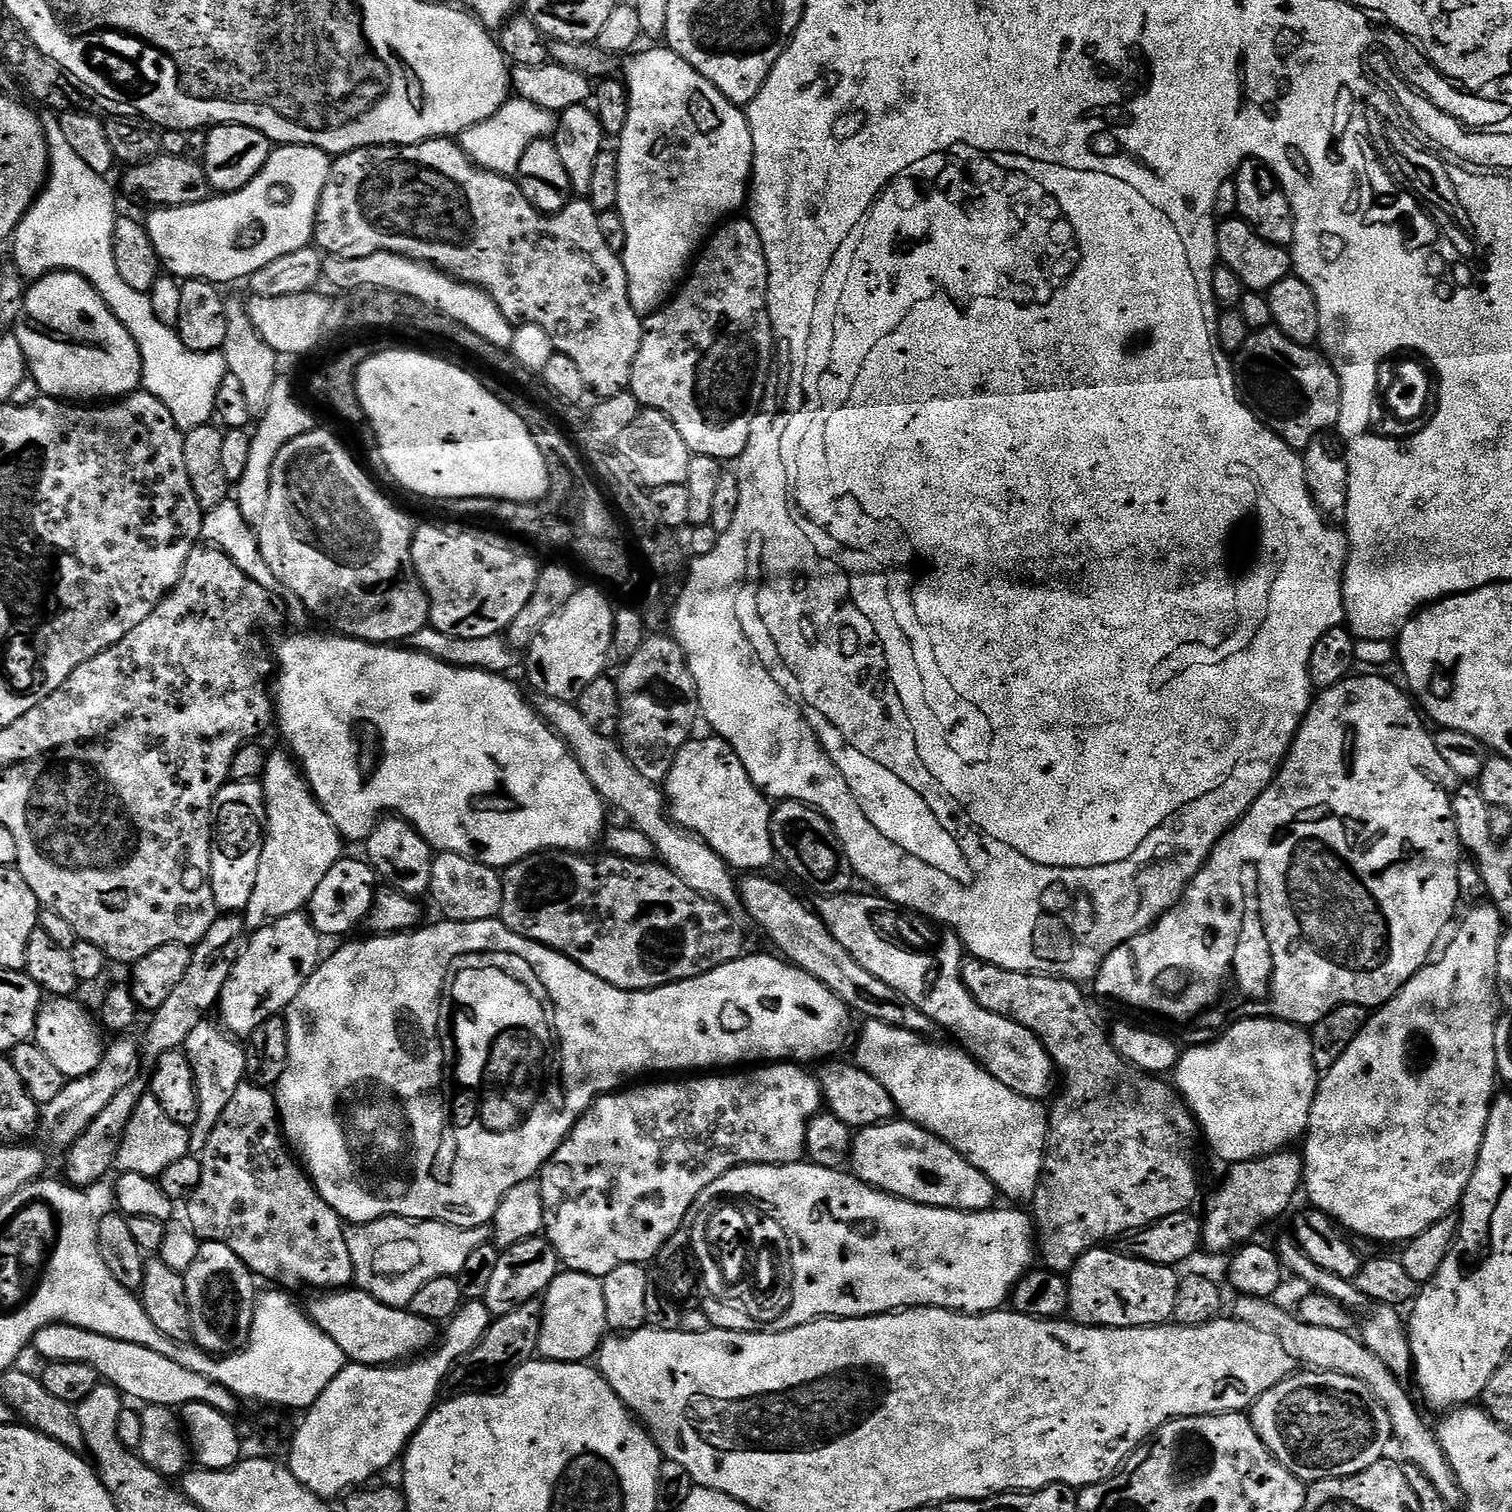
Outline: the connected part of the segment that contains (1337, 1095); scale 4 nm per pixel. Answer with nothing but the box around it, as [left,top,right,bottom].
[1302,902,1506,1244]

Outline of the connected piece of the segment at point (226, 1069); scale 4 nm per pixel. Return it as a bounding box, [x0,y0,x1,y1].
[182,1018,248,1154]

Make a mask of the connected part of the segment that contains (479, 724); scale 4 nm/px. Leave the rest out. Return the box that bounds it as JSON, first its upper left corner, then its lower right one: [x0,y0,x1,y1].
[274,634,606,870]

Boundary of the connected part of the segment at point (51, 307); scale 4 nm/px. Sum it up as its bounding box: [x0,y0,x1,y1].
[14,272,142,402]

